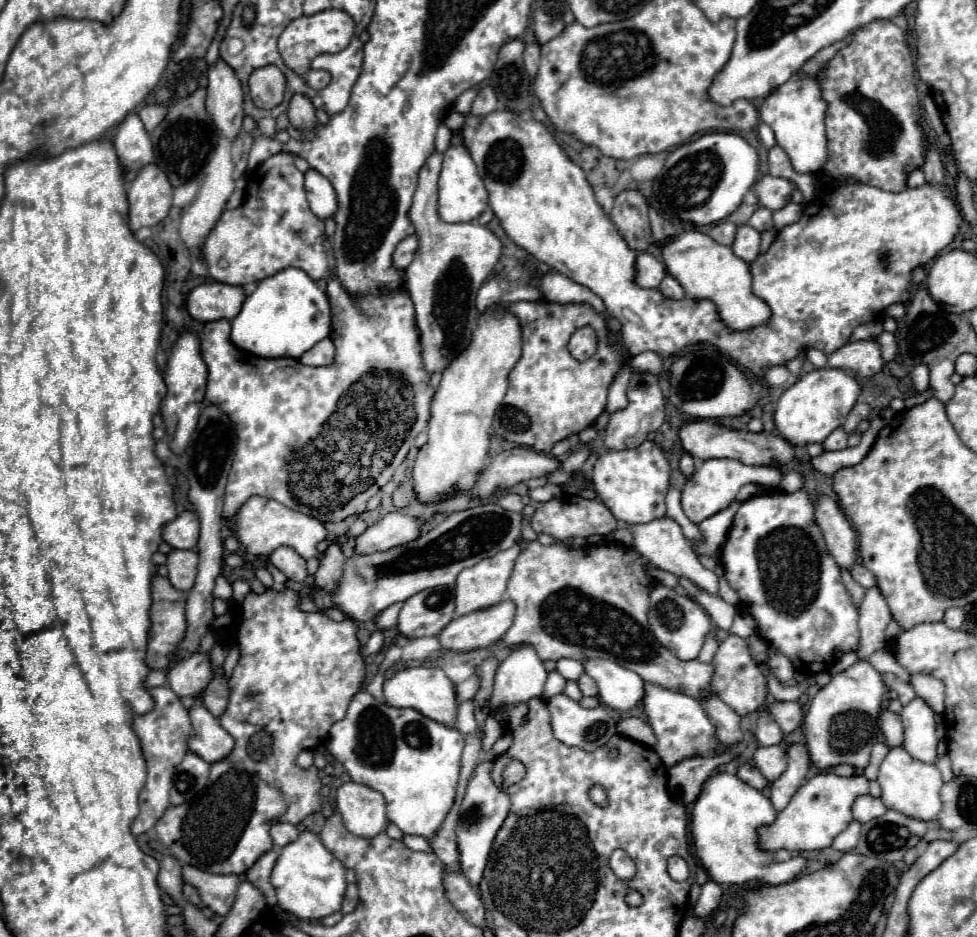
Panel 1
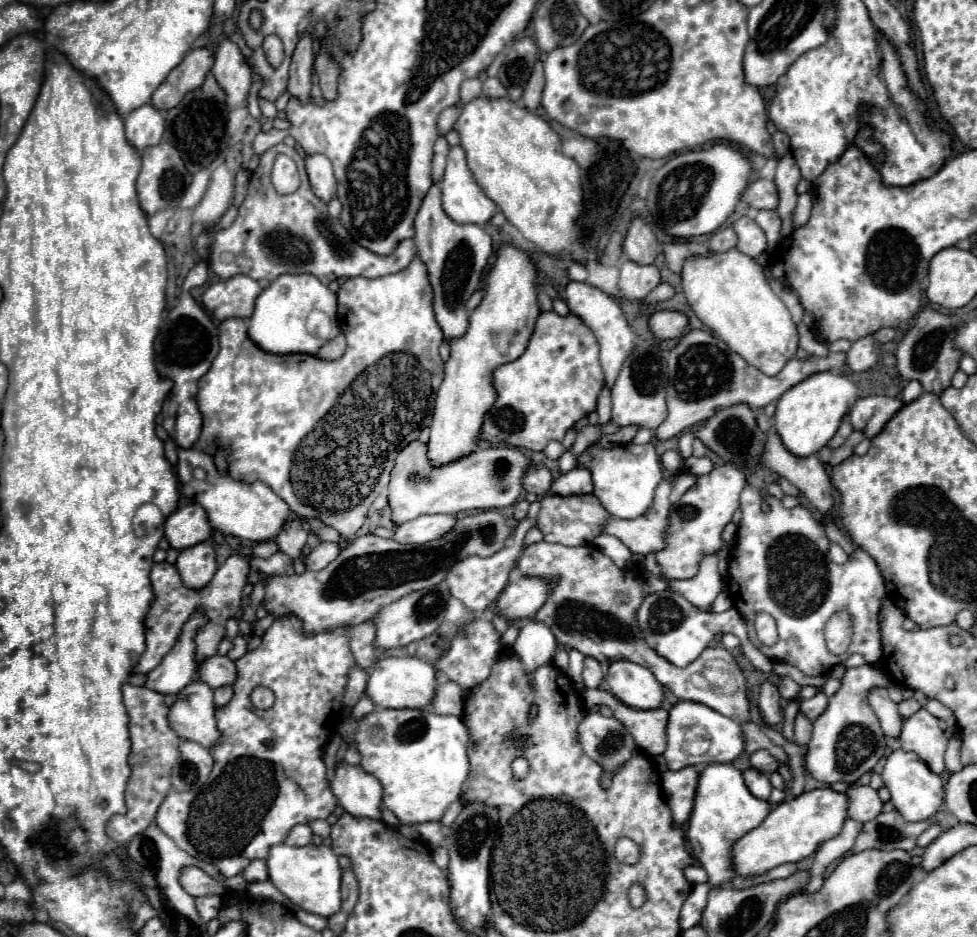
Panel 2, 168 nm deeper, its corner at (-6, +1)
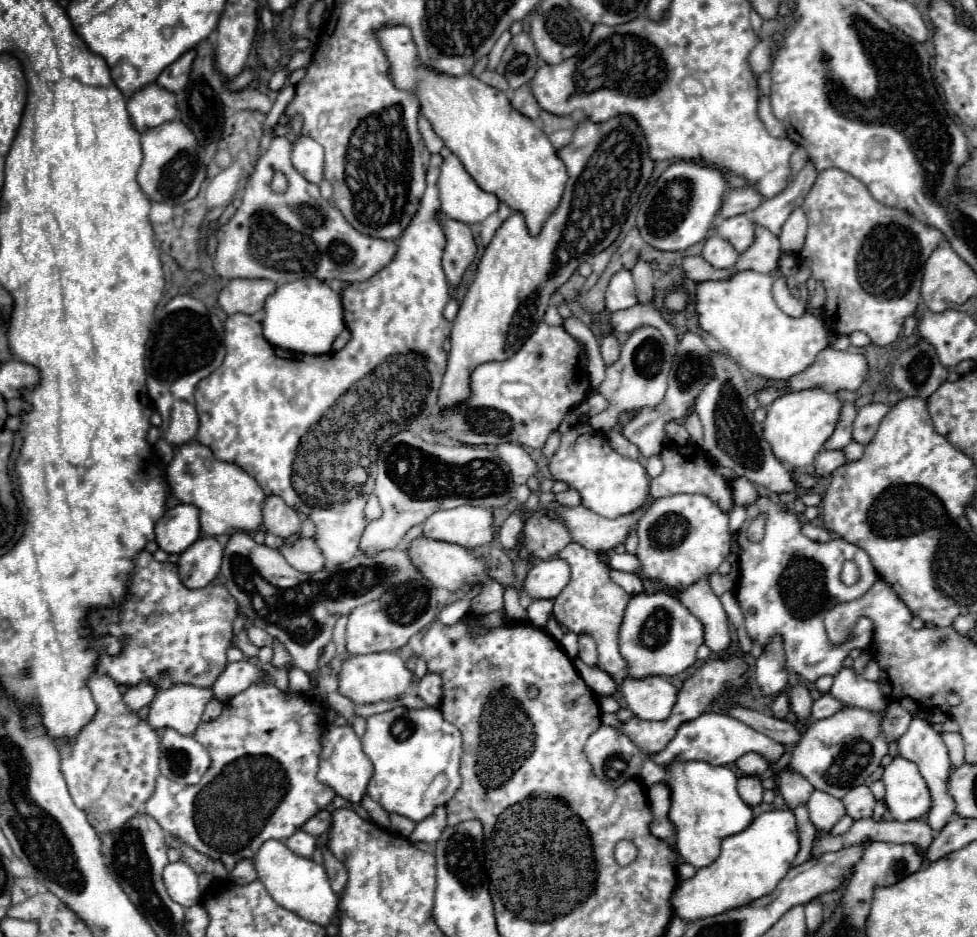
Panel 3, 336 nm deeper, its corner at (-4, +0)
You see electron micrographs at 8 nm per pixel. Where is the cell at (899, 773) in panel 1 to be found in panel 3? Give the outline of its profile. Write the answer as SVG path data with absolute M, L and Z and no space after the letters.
M894 757L894 761L884 769L882 783L886 787L884 803L892 813L892 819L910 821L928 813L930 791L912 761Z

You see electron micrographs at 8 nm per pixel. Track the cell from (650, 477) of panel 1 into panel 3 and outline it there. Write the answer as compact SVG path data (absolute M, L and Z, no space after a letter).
M578 423L562 433L560 447L550 459L548 469L554 481L568 483L568 487L580 493L582 505L602 517L614 519L628 515L648 501L650 477L646 477L646 469L640 461L618 455L606 441L602 441L602 433L592 433L590 423Z

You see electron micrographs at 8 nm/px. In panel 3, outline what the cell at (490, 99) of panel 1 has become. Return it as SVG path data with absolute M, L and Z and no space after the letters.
M486 69L486 71L480 75L480 79L482 79L484 83L488 83L488 85L500 89L500 91L506 91L506 89L508 89L506 79L504 79L500 73L496 73L496 71L488 71L488 69Z

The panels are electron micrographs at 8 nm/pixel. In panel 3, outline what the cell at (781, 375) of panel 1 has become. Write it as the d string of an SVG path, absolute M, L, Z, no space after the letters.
M778 269L768 275L742 271L742 273L734 273L732 279L728 281L698 283L698 293L696 293L696 311L700 315L698 319L700 327L708 331L712 337L716 337L720 347L726 349L726 353L730 353L730 357L734 357L734 361L738 361L738 365L744 371L770 381L786 381L806 371L814 363L816 355L828 347L828 327L824 321L816 319L814 315L802 315L800 319L790 317L774 303L770 289L778 275L780 275Z

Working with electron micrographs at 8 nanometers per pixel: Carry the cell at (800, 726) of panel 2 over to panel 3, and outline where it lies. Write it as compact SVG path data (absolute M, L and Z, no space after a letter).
M804 685L792 687L792 691L790 691L790 705L792 705L792 711L796 713L798 721L804 723L810 717L810 707L812 707L812 697L810 697L808 687L804 687Z

